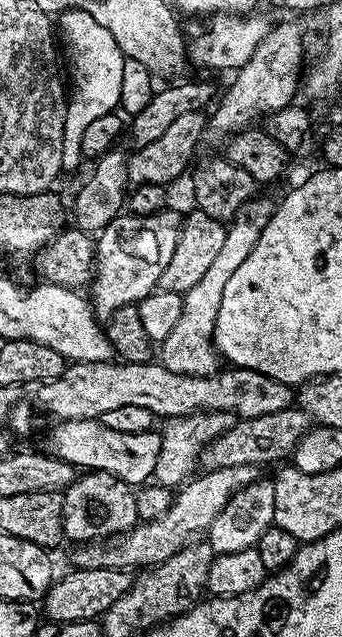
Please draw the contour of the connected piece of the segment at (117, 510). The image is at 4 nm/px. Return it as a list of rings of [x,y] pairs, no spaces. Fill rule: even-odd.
[[[86,471],[81,475],[75,476],[74,482],[64,490],[64,504],[62,506],[62,531],[67,538],[71,537],[71,542],[85,543],[87,541],[100,541],[108,537],[113,537],[115,533],[124,533],[127,529],[134,528],[139,524],[138,512],[136,511],[136,499],[134,498],[135,490],[131,486],[125,485],[119,477],[113,477],[107,473],[100,473],[97,471]]]

